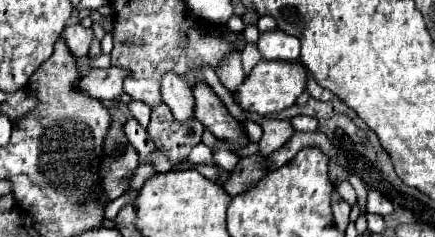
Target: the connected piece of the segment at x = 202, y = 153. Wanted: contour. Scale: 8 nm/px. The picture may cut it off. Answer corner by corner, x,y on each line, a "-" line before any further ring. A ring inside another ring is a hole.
199,144
197,148
193,148
193,150
191,150
189,158
185,158
183,162
187,162
187,164
199,164
199,162
213,164
213,162
211,162
211,148
207,148
205,144

